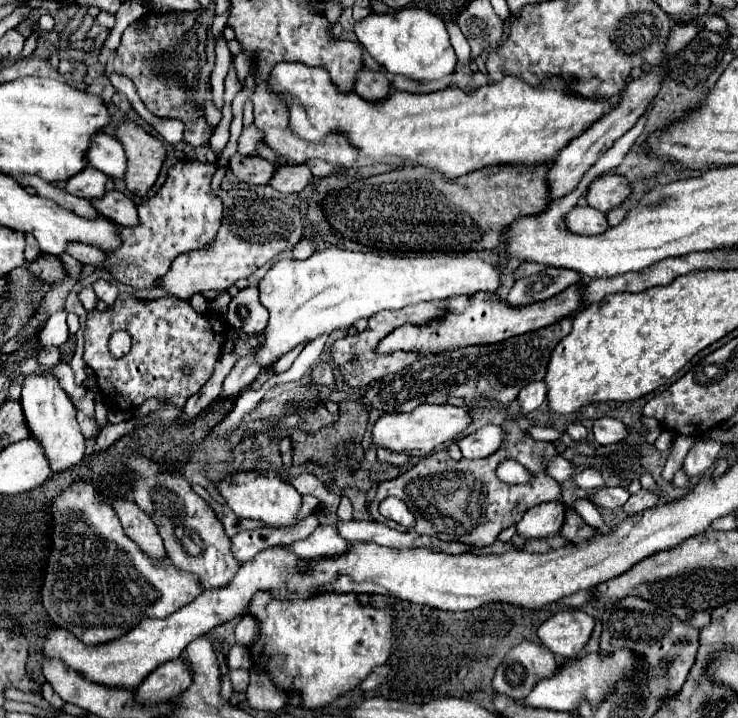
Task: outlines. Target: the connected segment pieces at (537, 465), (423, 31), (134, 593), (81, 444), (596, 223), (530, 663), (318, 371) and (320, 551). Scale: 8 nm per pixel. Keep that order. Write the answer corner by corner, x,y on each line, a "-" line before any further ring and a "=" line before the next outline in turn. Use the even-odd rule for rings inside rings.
504,421
502,429
506,435
502,447
484,459
454,461
446,451
436,451
428,455
426,459
418,461
416,465
412,465
408,471
400,473
396,479
382,481
378,485
376,497
368,503
368,511
374,517
374,521
386,523
388,527
394,527
398,531
406,531
406,527
390,519
384,519
378,513
380,501
392,495
402,499
408,505
408,509
414,513
414,519
416,519
414,531
418,531
420,535
432,535
442,541
460,541
460,543
472,545
474,549
482,549
482,547
490,547
496,541
498,533
514,525
524,515
526,509
544,501
554,501
554,499
562,501
560,485
550,475
542,473
544,459
550,459
556,455
554,445
532,439
530,433
520,429
516,421
-
518,447
532,447
532,455
524,453
524,449
518,449
-
506,457
512,457
520,461
522,465
532,465
532,485
530,483
510,485
496,477
496,467
=
406,7
394,13
370,13
364,21
356,23
356,37
360,45
390,73
404,75
416,81
440,79
456,69
456,55
448,39
448,31
436,15
426,9
=
74,481
70,487
62,489
50,503
50,515
54,521
52,529
52,549
46,561
44,583
42,583
42,605
50,615
52,623
74,631
74,635
86,645
110,643
118,635
126,635
146,617
166,617
180,607
194,601
200,593
200,579
192,573
186,573
166,557
152,559
148,557
124,531
114,509
100,497
98,487
92,481
=
52,373
26,375
22,385
20,405
22,405
26,427
30,435
42,445
52,473
62,473
66,469
72,469
84,459
86,439
76,421
76,407
70,403
68,395
58,385
58,379
=
580,205
572,207
566,213
564,223
566,223
568,231
574,231
578,235
598,235
598,233
602,233
602,231
608,229
604,213
588,207
588,205
584,205
584,207
580,207
=
524,641
504,657
496,669
492,687
496,693
524,699
542,679
552,677
556,671
556,657
544,645
=
318,363
312,369
312,387
328,387
330,391
338,391
334,385
334,373
332,373
332,365
330,363
=
320,525
310,537
302,539
300,543
292,543
290,547
300,559
322,559
346,553
350,543
338,535
334,525

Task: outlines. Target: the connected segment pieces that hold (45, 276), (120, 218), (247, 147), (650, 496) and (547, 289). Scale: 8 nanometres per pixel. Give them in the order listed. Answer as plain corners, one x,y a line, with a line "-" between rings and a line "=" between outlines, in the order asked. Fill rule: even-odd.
38,255
38,259
34,259
28,269
34,279
42,279
48,285
62,283
68,277
60,257
54,257
54,255
=
108,191
102,199
94,199
92,207
100,215
104,215
106,219
110,219
122,227
138,225
138,211
136,211
134,201
120,191
=
256,125
244,127
242,135
238,137
238,155
242,157
254,157
256,155
256,147
264,141
264,133
258,131
=
640,489
636,495
630,495
630,499
628,499
626,505
624,505
624,511
626,511
628,515
632,515
632,513
644,511
644,509
656,505
656,503
658,503
658,495
656,495
656,493
648,491
648,489
=
548,267
536,275
518,279
514,287
510,289
506,303
510,307
524,307
524,305
532,305
538,301
546,301
558,295
560,291
564,291
568,285
576,283
578,279
580,275
576,271

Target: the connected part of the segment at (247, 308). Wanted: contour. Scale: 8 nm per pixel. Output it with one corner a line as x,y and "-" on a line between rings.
246,287
238,291
238,295
228,305
226,321
242,339
258,335
266,329
268,309
262,307
258,299
258,287

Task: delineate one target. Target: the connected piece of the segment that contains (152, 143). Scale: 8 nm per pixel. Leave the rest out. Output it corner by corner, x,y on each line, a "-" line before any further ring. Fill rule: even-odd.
124,119
124,123
116,131
128,157
128,171
124,179
126,187
134,195
144,197
156,183
162,169
166,157
164,143
148,135
142,127
130,123
128,119

